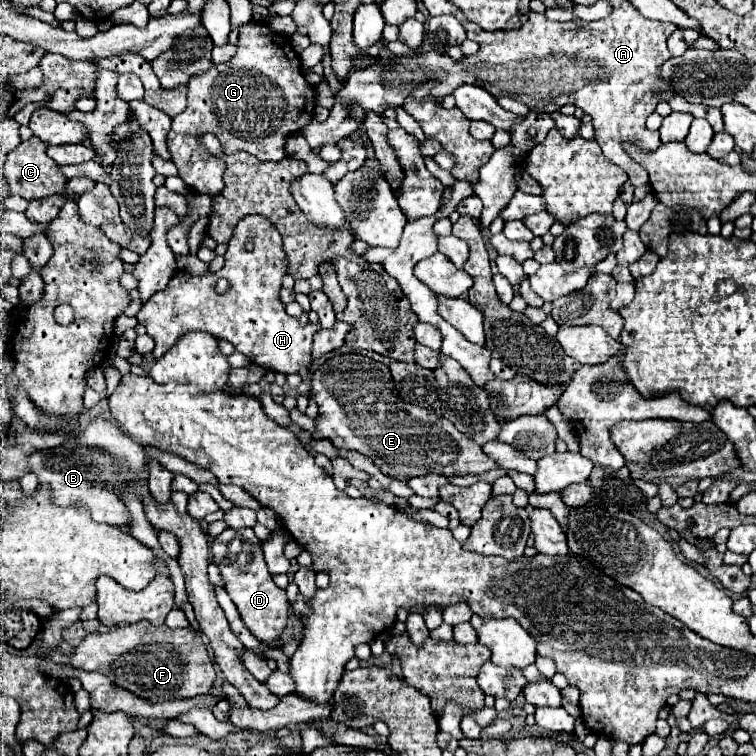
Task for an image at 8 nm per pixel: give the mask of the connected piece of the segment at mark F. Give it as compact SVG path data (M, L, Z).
M145 620L111 628L107 634L87 634L71 656L71 666L101 672L119 688L149 702L195 698L207 694L215 682L213 662L199 632L191 626L171 630L163 624L153 628Z

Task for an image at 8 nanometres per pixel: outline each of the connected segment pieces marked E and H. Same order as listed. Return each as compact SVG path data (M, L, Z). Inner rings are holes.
M341 354L327 360L311 378L311 398L319 406L311 438L331 440L337 448L355 450L371 458L393 480L405 482L413 476L427 474L465 476L497 468L481 446L463 436L449 420L429 408L403 402L389 368L367 356Z
M257 214L239 220L229 240L229 250L225 254L225 266L219 272L205 274L205 276L191 276L187 272L177 272L169 280L169 286L153 294L139 310L137 320L147 328L147 334L155 340L153 356L161 358L179 340L181 334L189 330L203 330L219 340L231 342L237 352L245 354L253 364L263 366L267 370L283 372L283 374L297 374L301 366L311 366L311 340L313 340L313 334L319 330L319 324L309 322L307 326L301 326L297 318L291 318L285 312L285 304L279 300L281 278L285 274L287 274L287 256L285 256L281 234L277 232L277 228L267 218L257 216ZM247 238L251 238L255 244L253 252L245 250ZM217 278L225 278L229 282L229 290L225 294L217 294L213 290L213 282L217 282Z

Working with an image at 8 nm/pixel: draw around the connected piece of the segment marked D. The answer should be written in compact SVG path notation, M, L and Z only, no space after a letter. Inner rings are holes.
M227 528L225 532L221 532L221 536L213 540L211 552L225 580L225 590L235 602L249 632L261 642L277 640L283 634L283 628L287 626L289 602L287 602L285 590L273 584L273 578L261 554L261 542L255 536L255 532L251 528L239 528L239 530Z

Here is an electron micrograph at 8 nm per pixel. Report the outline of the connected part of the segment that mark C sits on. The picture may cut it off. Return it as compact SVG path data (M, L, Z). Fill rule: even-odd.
M37 136L23 140L13 152L7 154L7 162L3 168L9 186L11 186L11 194L17 194L25 200L39 200L45 196L53 196L53 194L63 194L65 192L65 178L61 172L57 172L57 164L53 160L49 160L47 156L47 144L41 142Z

